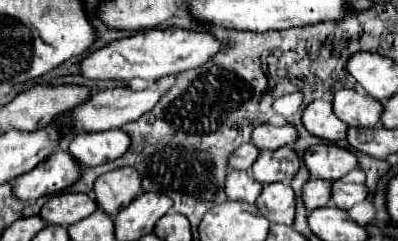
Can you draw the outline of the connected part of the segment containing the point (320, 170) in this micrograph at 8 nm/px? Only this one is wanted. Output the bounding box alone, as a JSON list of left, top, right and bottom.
[304,145,358,181]

